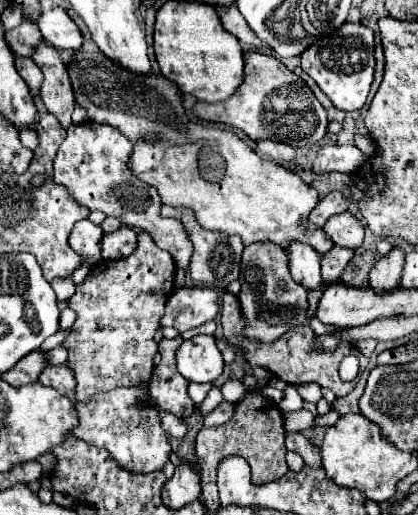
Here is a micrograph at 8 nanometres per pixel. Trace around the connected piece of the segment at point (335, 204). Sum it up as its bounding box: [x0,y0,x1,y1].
[309,191,349,227]

